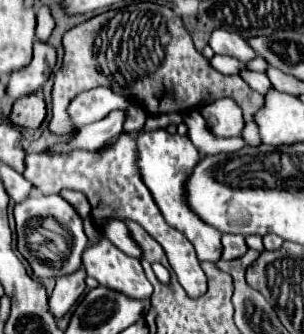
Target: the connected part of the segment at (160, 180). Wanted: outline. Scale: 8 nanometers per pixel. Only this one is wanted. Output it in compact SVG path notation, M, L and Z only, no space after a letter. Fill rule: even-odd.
M156 129L156 131L146 131L142 135L138 135L136 139L136 147L138 147L138 171L142 175L142 181L146 183L146 187L150 189L154 203L158 205L164 221L178 229L180 233L184 233L194 249L200 261L220 261L222 257L222 243L220 243L220 231L206 225L204 221L200 221L190 207L184 201L184 181L188 179L188 175L192 173L194 165L200 161L200 153L198 149L192 145L192 141L188 137L180 137L180 135L170 135L166 129Z

